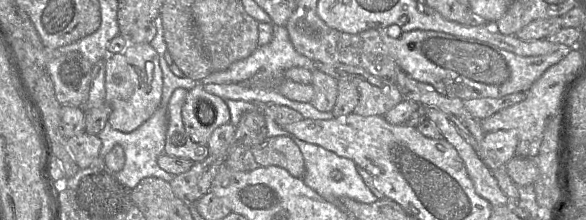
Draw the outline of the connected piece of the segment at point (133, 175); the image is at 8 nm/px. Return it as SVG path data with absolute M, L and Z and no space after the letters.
M158 16L153 21L153 24L156 27L156 35L150 44L158 53L159 65L162 71L163 79L161 102L158 108L146 122L130 133L117 131L106 123L103 130L97 135L101 140L101 148L98 156L88 168L79 169L73 177L66 180L66 187L69 190L76 191L79 182L87 176L91 176L101 171L109 171L105 166L104 158L116 145L120 145L124 149L125 164L121 171L113 173L113 177L130 191L133 190L137 184L146 177L156 177L166 182L171 182L173 180L174 175L167 173L157 165L158 157L164 153L165 136L168 127L168 103L174 90L178 88L190 90L198 85L199 82L187 77L178 78L172 73L164 57L164 54L167 51L167 45L164 40L162 18Z

